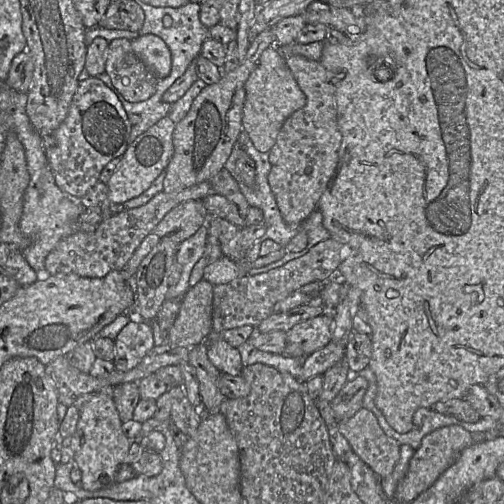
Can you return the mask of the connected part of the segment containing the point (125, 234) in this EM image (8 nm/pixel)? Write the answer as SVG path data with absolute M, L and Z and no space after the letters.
M209 181L193 185L178 192L166 193L164 191L156 194L146 204L131 209L117 208L111 216L106 217L95 229L94 232L75 232L60 240L55 248L48 254L45 260L45 271L38 272L39 280L45 280L49 276L58 274L76 274L87 278L102 278L113 270L121 271L145 239L145 237L158 225L163 217L173 208L182 202L189 200L203 200L208 195L215 194Z

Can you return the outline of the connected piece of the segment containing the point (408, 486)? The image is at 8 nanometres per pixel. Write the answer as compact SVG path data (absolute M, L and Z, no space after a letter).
M457 423L439 428L427 434L422 439L420 446L414 450L407 473L396 488L394 501L397 503L410 503L432 486L453 464L458 455L465 448L474 444L471 433L460 423Z

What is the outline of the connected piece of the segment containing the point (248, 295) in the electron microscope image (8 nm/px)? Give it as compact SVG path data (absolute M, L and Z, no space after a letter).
M330 237L281 267L253 276L244 275L227 284L213 286L212 333L221 333L244 325L258 327L274 313L275 304L294 291L311 282L325 283L334 278L343 257L343 245Z

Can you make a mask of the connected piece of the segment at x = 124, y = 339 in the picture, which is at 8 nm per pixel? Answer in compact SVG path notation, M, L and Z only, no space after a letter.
M127 312L131 320L115 339L115 370L126 372L136 367L155 347L154 336L149 322Z

